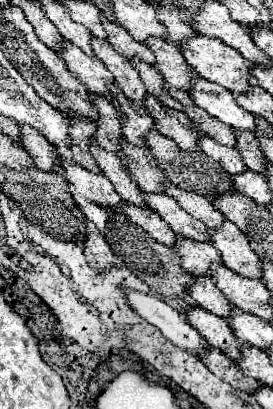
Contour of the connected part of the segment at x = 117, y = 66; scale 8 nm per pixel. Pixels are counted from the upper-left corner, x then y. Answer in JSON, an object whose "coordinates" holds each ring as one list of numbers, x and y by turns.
{"coordinates":[[93,37,91,47,93,47,95,55,105,63,105,67,115,75,117,85,121,87,121,91,131,101,135,101,135,97,141,99,141,97,147,95,147,89,145,89,139,73,135,73,135,67,125,57,121,57,119,53,115,53,115,49,107,41]]}

